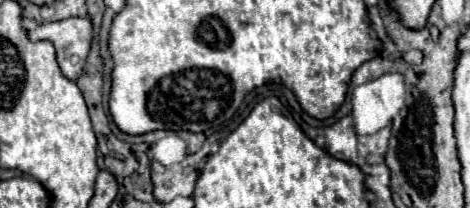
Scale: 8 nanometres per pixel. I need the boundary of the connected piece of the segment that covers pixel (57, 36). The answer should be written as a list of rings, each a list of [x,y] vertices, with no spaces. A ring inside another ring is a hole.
[[[66,18],[60,22],[46,22],[40,24],[36,30],[28,32],[28,38],[34,42],[52,42],[62,74],[70,80],[76,80],[84,72],[84,62],[90,52],[92,22],[88,18]]]

